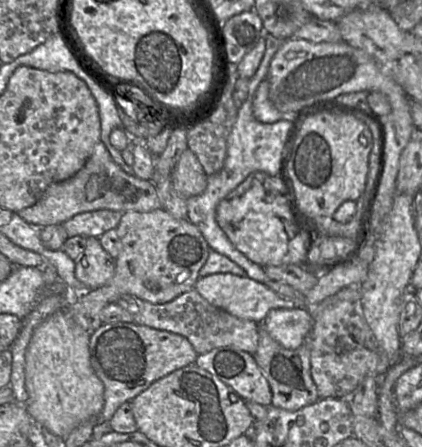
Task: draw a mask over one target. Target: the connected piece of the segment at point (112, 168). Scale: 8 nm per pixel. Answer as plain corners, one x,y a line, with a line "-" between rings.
99,140
85,165
72,177
47,187
32,206
20,210
18,215
27,223
45,227
63,224
73,216
96,210
119,212
148,212
162,208
155,184
129,175
112,159
104,143

